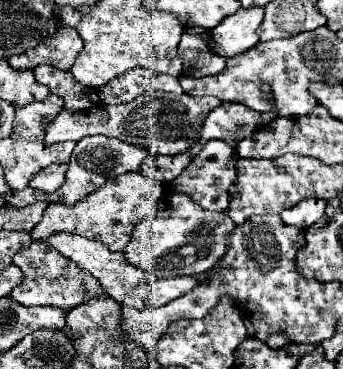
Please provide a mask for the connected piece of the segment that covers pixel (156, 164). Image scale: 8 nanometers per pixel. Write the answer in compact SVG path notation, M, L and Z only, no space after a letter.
M192 151L178 153L176 157L168 157L168 159L152 155L152 157L148 157L144 161L142 173L148 175L150 179L154 179L154 181L170 183L170 181L174 181L182 173L182 169L190 163L190 159L192 159Z

